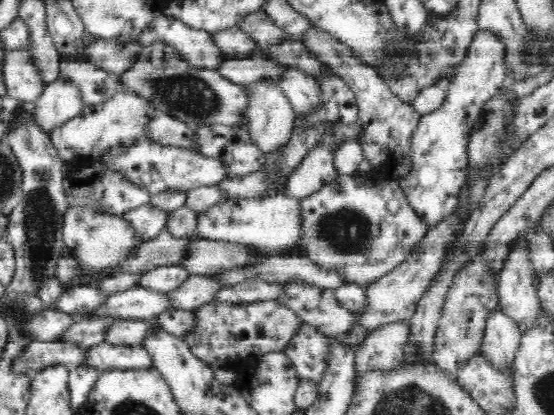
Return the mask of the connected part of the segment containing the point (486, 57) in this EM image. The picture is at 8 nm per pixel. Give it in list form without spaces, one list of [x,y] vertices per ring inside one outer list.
[[[478,32],[464,61],[458,65],[459,75],[448,86],[450,97],[436,112],[422,115],[414,134],[415,173],[400,182],[408,204],[434,226],[461,203],[463,191],[470,181],[470,142],[472,134],[484,120],[484,106],[502,90],[504,53],[501,44],[486,33]]]

